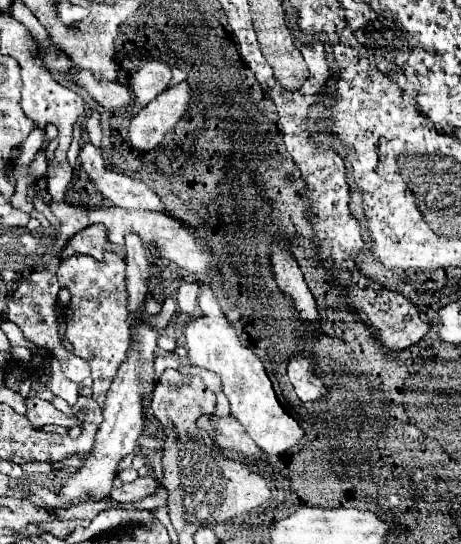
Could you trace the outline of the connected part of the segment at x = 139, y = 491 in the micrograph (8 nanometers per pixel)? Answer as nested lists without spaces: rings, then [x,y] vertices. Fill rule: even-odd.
[[[139,476],[131,484],[125,484],[121,488],[113,488],[109,498],[115,500],[115,502],[137,502],[137,500],[149,496],[149,494],[155,494],[155,490],[157,490],[155,484],[157,484],[155,478],[151,478],[151,476],[143,476],[141,478]]]

